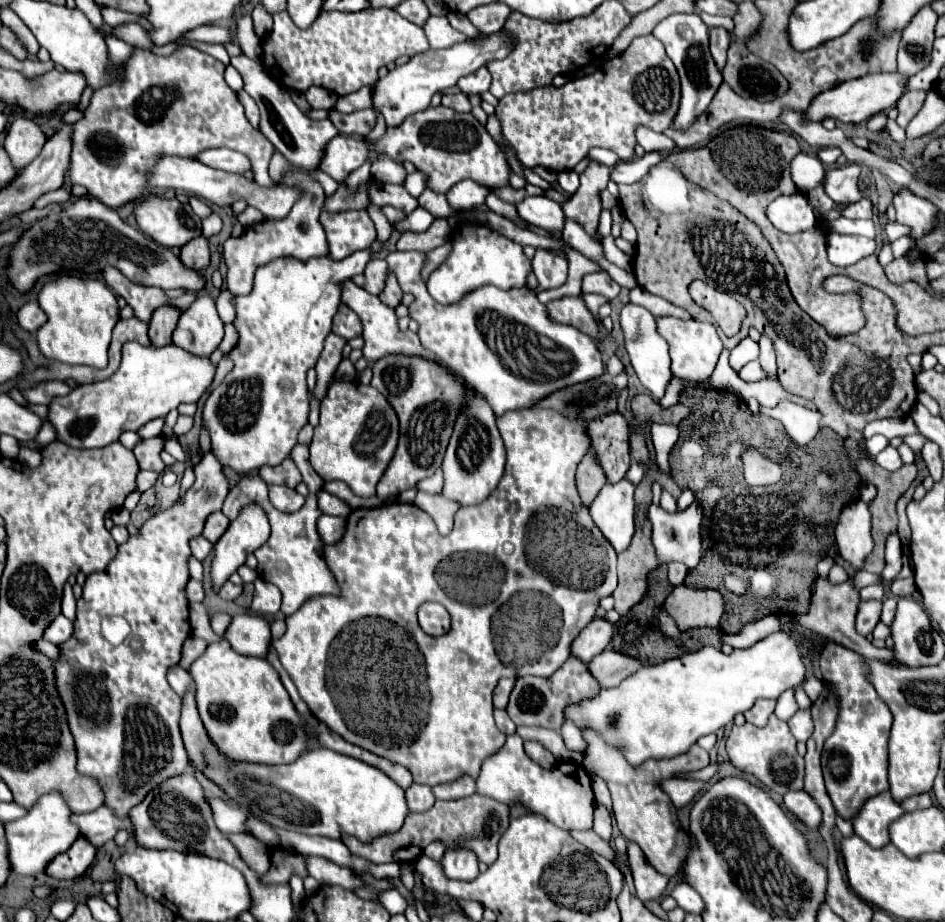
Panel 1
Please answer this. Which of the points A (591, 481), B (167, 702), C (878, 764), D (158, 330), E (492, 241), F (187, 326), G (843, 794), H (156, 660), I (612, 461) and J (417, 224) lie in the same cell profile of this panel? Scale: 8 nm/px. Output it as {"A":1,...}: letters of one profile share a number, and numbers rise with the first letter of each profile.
{"A":1,"B":2,"C":3,"D":4,"E":5,"F":6,"G":3,"H":2,"I":7,"J":8}

